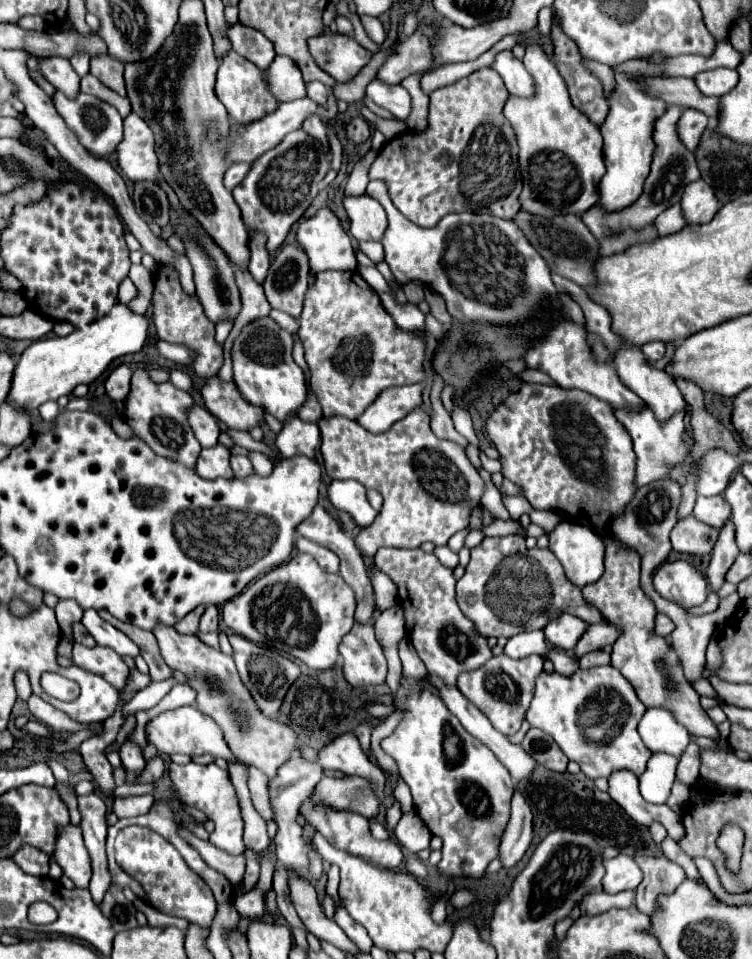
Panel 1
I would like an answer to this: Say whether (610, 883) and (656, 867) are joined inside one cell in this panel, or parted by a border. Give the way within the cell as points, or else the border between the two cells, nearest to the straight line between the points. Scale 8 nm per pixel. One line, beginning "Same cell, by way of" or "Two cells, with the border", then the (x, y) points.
Two cells, with the border (634, 857), (637, 866), (639, 866), (640, 871), (642, 872), (642, 882), (636, 891)

